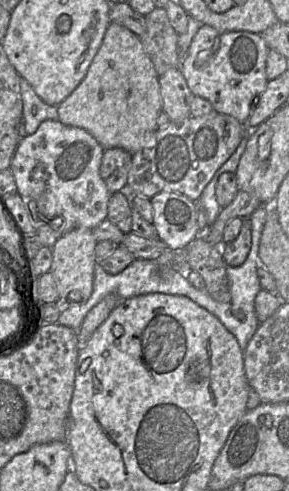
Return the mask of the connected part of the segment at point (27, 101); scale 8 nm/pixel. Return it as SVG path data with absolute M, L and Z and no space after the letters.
M20 77L20 92L22 98L23 134L36 132L45 120L58 120L57 106L44 103L34 92L31 85Z

